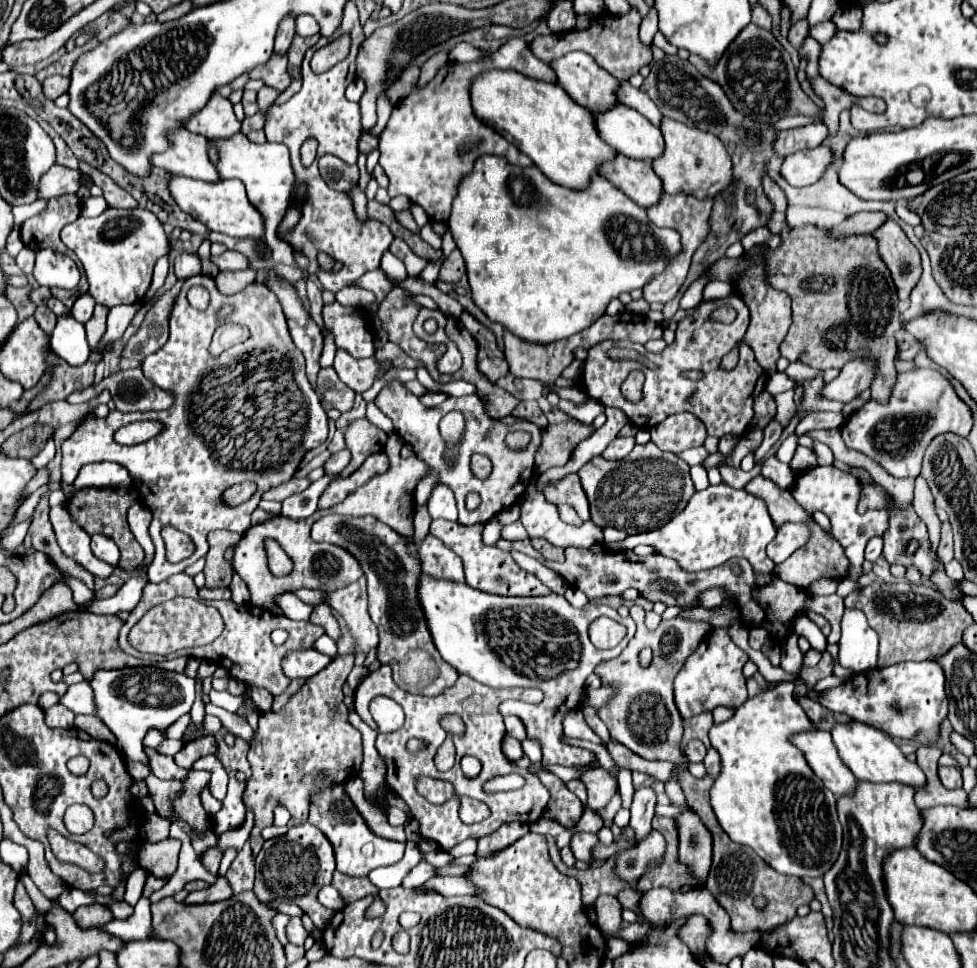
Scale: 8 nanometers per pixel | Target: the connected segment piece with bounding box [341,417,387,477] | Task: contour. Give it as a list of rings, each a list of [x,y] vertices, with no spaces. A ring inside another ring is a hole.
[[[367,417],[353,421],[345,431],[345,447],[351,451],[349,465],[341,471],[341,477],[351,475],[355,469],[361,467],[361,463],[377,451],[383,451],[383,445],[387,441],[387,433],[375,427]]]

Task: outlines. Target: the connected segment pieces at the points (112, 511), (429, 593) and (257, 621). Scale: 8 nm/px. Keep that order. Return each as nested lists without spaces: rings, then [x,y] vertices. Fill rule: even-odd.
[[[119,487],[119,489],[81,489],[77,491],[69,501],[67,501],[67,509],[71,513],[71,517],[89,533],[105,533],[107,537],[111,537],[117,547],[121,549],[121,569],[125,571],[133,571],[135,565],[139,565],[145,557],[143,547],[135,541],[129,525],[127,525],[127,509],[131,505],[137,503],[137,491],[133,487]]]
[[[421,573],[419,581],[419,605],[423,605],[423,615],[427,615],[427,629],[431,639],[441,653],[441,657],[453,665],[459,673],[473,677],[475,681],[487,687],[539,687],[545,693],[545,727],[539,725],[539,741],[543,745],[543,765],[589,765],[595,761],[595,755],[587,749],[569,747],[561,743],[561,719],[569,709],[579,707],[579,695],[583,691],[585,679],[593,673],[595,665],[607,659],[617,657],[629,643],[635,633],[635,621],[631,617],[619,617],[619,613],[603,603],[589,601],[585,607],[573,607],[563,595],[549,593],[545,597],[499,597],[471,589],[465,583],[453,583],[447,579],[433,579]],[[597,617],[611,617],[627,627],[627,637],[611,651],[599,651],[587,637],[587,627]]]
[[[207,601],[213,605],[223,621],[225,621],[225,631],[205,647],[193,647],[193,649],[181,649],[173,657],[187,655],[187,657],[197,657],[197,659],[209,659],[229,671],[231,677],[243,681],[243,683],[255,683],[259,687],[269,689],[273,695],[279,695],[285,691],[289,685],[289,679],[281,673],[281,659],[289,649],[305,649],[311,647],[313,641],[325,633],[323,627],[313,625],[311,621],[293,621],[289,617],[275,615],[273,611],[265,611],[261,607],[255,607],[251,603],[247,605],[237,605],[235,601]],[[273,629],[285,629],[289,633],[287,641],[283,645],[273,645],[271,643],[271,631]]]

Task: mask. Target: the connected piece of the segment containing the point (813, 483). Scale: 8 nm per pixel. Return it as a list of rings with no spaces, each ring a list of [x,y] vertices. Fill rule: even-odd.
[[[817,465],[817,467],[811,467],[811,469],[799,471],[797,479],[791,487],[791,495],[795,497],[795,501],[809,515],[813,515],[815,511],[823,511],[831,519],[833,535],[841,543],[841,547],[845,551],[845,557],[849,559],[849,565],[851,565],[851,571],[847,573],[847,579],[857,581],[861,577],[865,545],[873,537],[883,537],[883,533],[887,531],[887,525],[889,525],[889,513],[885,509],[873,509],[873,511],[865,511],[863,515],[859,515],[859,511],[857,511],[859,497],[861,497],[859,481],[853,479],[853,475],[849,475],[845,471],[831,469],[831,467],[819,467]]]

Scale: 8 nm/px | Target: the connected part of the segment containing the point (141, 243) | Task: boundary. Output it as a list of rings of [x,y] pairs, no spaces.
[[[105,209],[99,217],[79,217],[63,227],[61,241],[79,257],[89,279],[89,295],[105,307],[141,301],[151,285],[155,261],[171,253],[161,221],[147,209]]]

